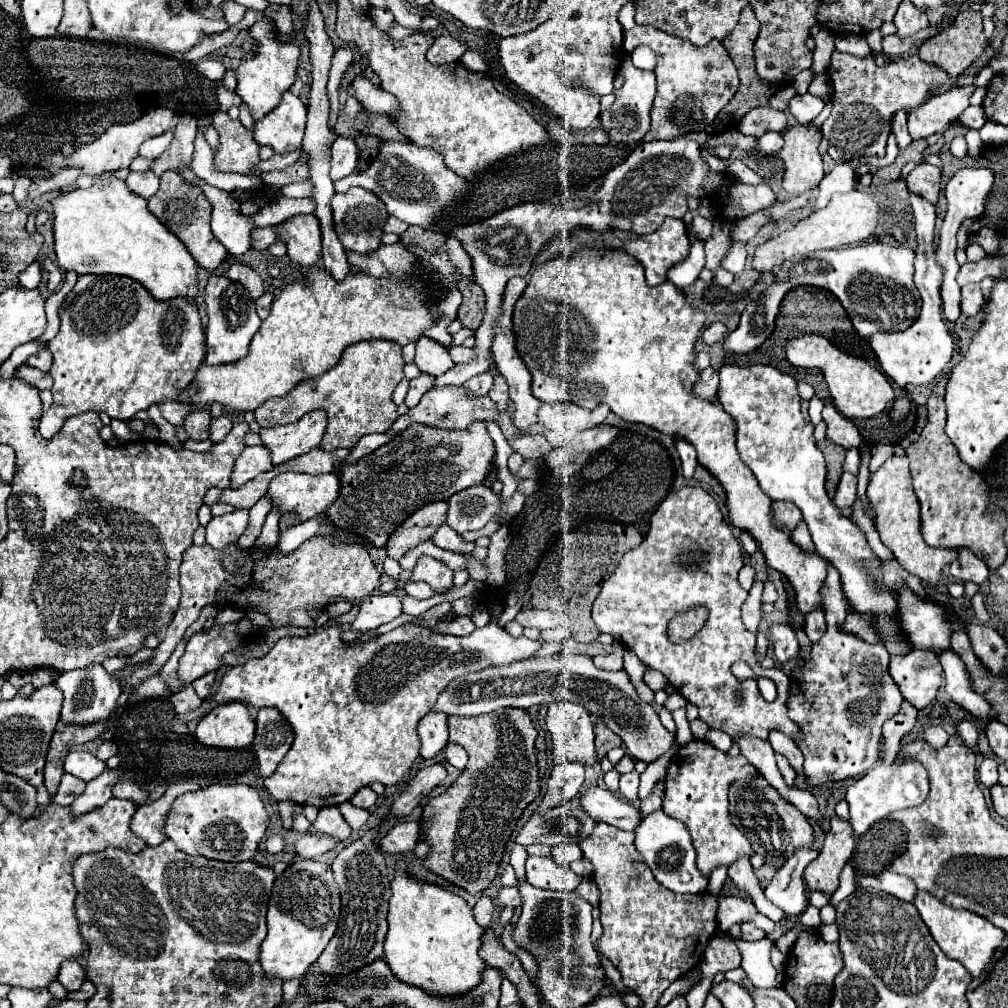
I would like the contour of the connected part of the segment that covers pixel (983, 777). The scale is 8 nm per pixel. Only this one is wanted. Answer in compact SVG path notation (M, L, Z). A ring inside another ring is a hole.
M984 758L980 768L978 768L978 776L980 776L980 782L986 786L986 788L992 788L992 784L998 782L998 770L996 770L996 760L992 758Z

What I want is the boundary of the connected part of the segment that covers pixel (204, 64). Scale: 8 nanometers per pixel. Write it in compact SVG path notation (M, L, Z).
M200 60L200 62L196 64L196 68L198 68L206 78L210 78L210 80L214 80L214 82L218 82L220 78L224 78L224 74L226 74L226 68L224 68L218 60Z

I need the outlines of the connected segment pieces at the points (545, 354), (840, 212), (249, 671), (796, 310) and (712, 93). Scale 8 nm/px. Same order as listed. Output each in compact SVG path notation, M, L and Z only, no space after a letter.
M580 246L574 256L560 254L534 270L524 294L514 306L512 332L516 338L516 350L532 374L532 394L538 396L540 402L572 402L590 410L598 404L608 404L616 416L628 422L640 422L664 434L682 436L692 442L698 452L698 462L706 466L726 490L732 524L740 530L748 530L756 538L766 564L782 572L792 582L798 608L804 614L812 612L820 606L818 590L826 578L826 560L818 554L802 552L792 544L788 532L782 532L772 524L772 502L762 490L758 490L752 470L738 456L734 420L716 400L704 402L692 394L692 384L698 378L698 372L692 368L694 342L704 326L704 320L704 312L694 310L672 282L650 288L644 280L642 264L630 254L616 248L604 250L596 246Z
M852 190L848 194L834 194L826 208L810 214L806 220L794 224L792 228L780 232L778 236L770 238L768 242L760 244L756 248L752 264L758 272L768 272L774 266L780 266L784 260L794 258L794 256L806 256L816 250L860 244L874 234L878 220L880 220L880 206L874 200L874 194L864 192L864 190Z
M500 604L490 606L490 622L484 628L476 628L468 636L436 634L428 628L404 624L396 630L372 638L360 644L348 644L342 640L342 626L334 624L320 634L306 638L282 638L264 658L250 658L242 666L234 666L222 678L214 696L194 712L180 718L190 722L200 714L210 712L220 702L248 702L254 708L274 706L288 720L294 732L294 742L278 768L264 780L264 788L276 802L290 800L300 806L330 808L350 800L362 786L380 782L384 786L398 784L420 756L418 722L432 710L438 694L458 676L480 672L492 666L508 666L512 662L534 658L542 642L528 640L524 636L510 636L498 622L502 616Z
M802 286L802 288L794 288L788 292L788 296L782 300L780 304L780 312L776 316L776 332L770 336L770 340L758 350L758 354L754 356L746 356L746 358L738 358L736 364L770 364L776 366L778 370L782 370L782 358L784 358L784 346L798 336L804 334L820 334L824 338L828 338L830 342L836 344L836 348L840 348L842 352L848 352L856 358L864 358L866 362L870 362L874 368L880 370L878 358L874 356L874 350L870 348L868 340L862 338L856 328L852 326L846 310L842 308L840 300L830 294L828 290L820 290L814 286Z
M636 26L634 30L624 32L622 46L628 54L638 46L648 46L658 56L658 64L654 68L658 94L652 108L652 128L648 130L644 140L674 140L688 132L702 132L738 90L740 80L736 66L718 40L698 48L684 38L658 32L656 28Z

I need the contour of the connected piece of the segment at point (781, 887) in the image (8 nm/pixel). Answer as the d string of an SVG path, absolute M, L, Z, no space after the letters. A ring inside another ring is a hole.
M814 840L810 848L800 848L794 852L794 856L776 872L772 882L766 886L764 894L766 898L778 906L786 918L794 918L804 912L808 906L808 896L806 896L806 884L804 884L804 868L808 862L812 862L818 852L820 852L820 842Z

